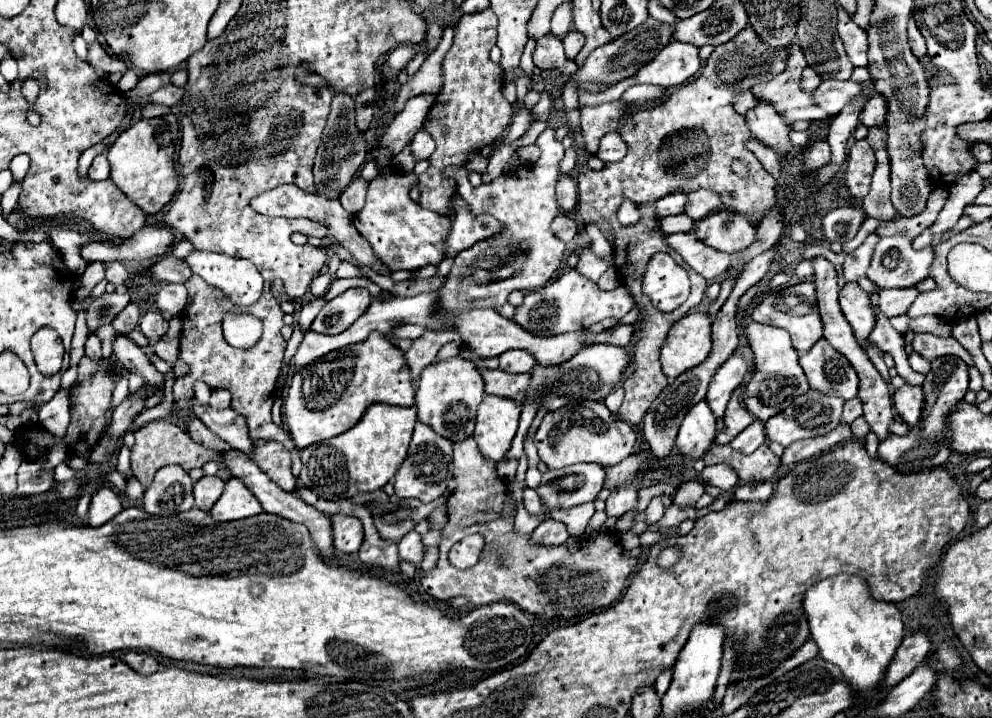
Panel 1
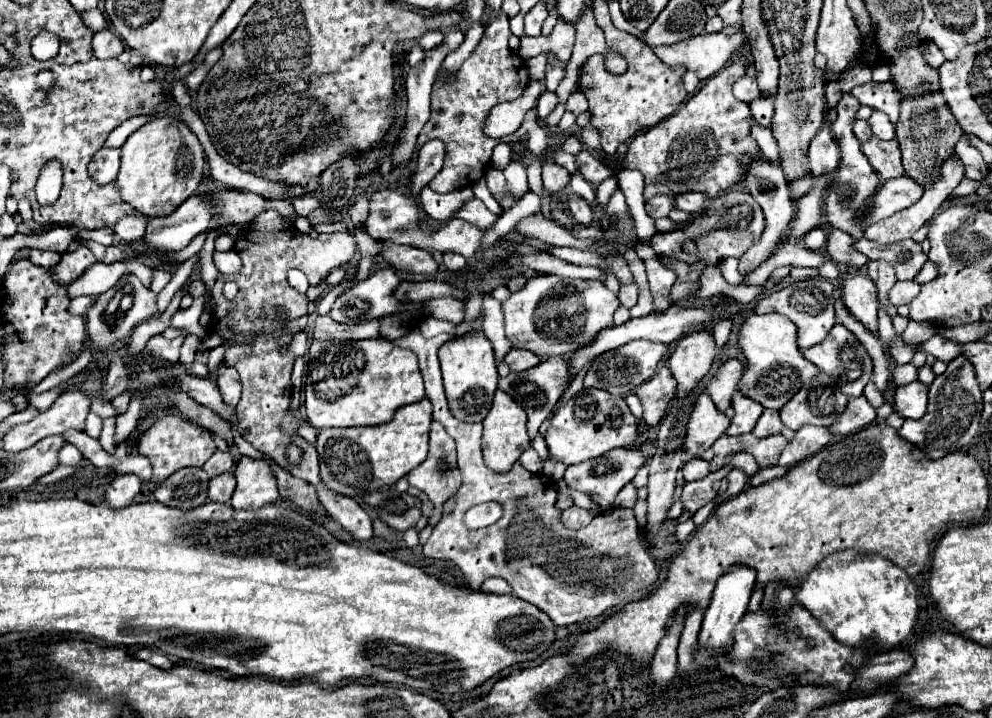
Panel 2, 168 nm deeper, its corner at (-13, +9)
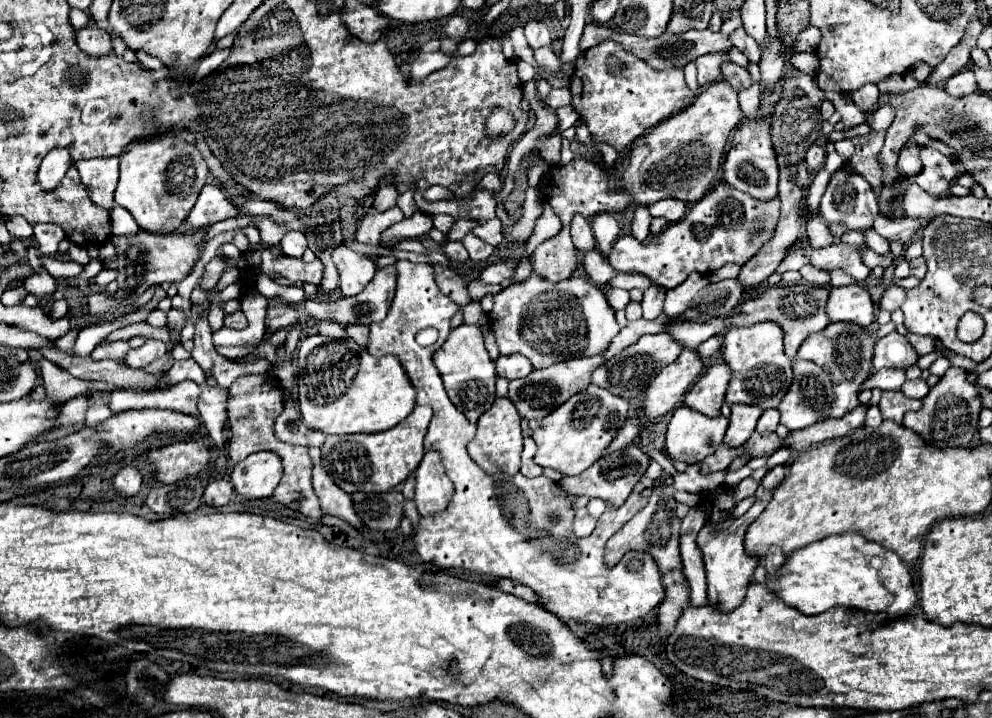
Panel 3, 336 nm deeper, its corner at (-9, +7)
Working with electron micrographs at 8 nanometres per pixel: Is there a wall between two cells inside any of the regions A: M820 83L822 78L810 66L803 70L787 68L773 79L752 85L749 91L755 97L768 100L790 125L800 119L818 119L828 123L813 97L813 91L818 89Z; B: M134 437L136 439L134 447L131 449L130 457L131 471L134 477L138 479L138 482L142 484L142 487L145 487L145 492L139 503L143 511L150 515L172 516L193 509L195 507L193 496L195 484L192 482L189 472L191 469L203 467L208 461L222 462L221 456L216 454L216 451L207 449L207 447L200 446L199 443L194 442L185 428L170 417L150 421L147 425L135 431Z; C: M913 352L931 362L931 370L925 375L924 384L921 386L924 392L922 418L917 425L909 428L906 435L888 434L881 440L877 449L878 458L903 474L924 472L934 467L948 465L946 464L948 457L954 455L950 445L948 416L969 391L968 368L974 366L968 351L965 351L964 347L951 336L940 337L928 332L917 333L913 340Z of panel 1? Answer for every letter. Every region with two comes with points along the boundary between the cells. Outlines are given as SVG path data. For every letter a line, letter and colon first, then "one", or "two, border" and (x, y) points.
A: two, border (801, 70), (800, 86), (804, 90), (812, 92)
B: two, border (188, 472), (174, 463), (164, 465), (145, 488)
C: two, border (931, 362), (939, 356), (953, 355), (961, 358), (969, 366)

